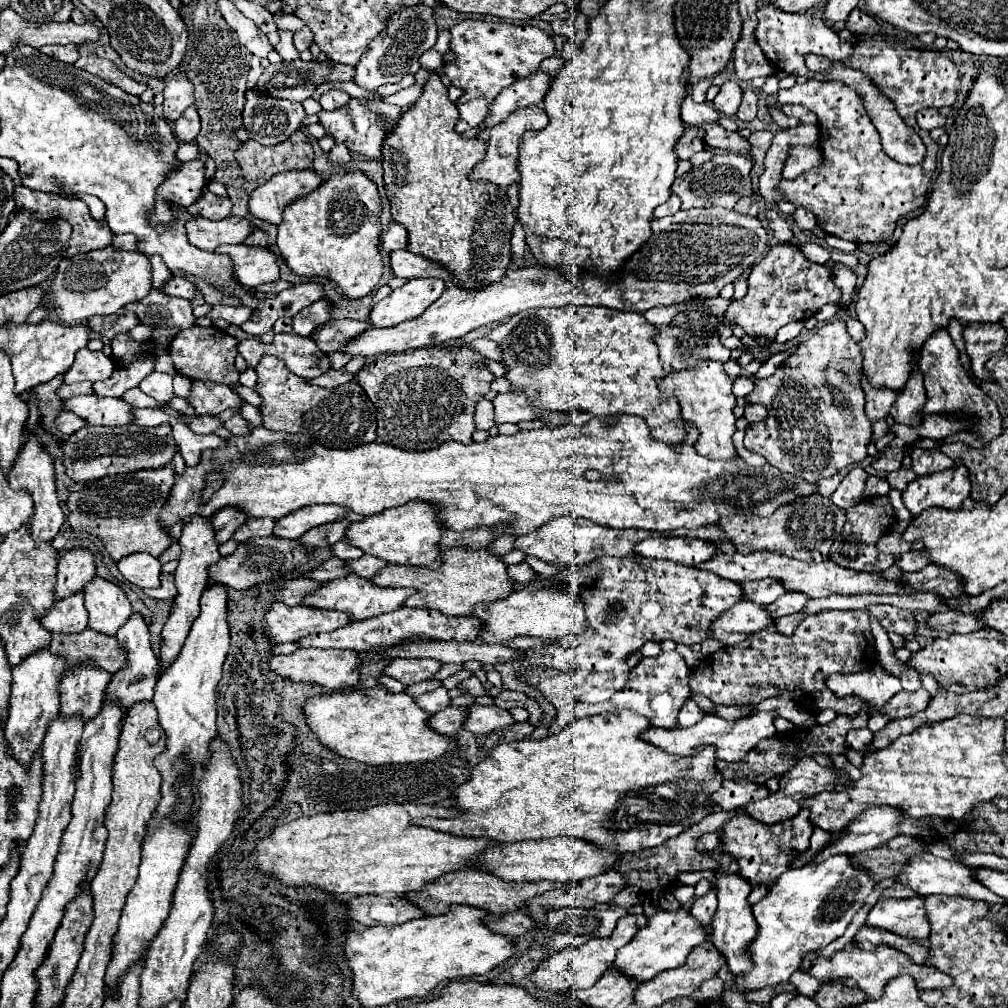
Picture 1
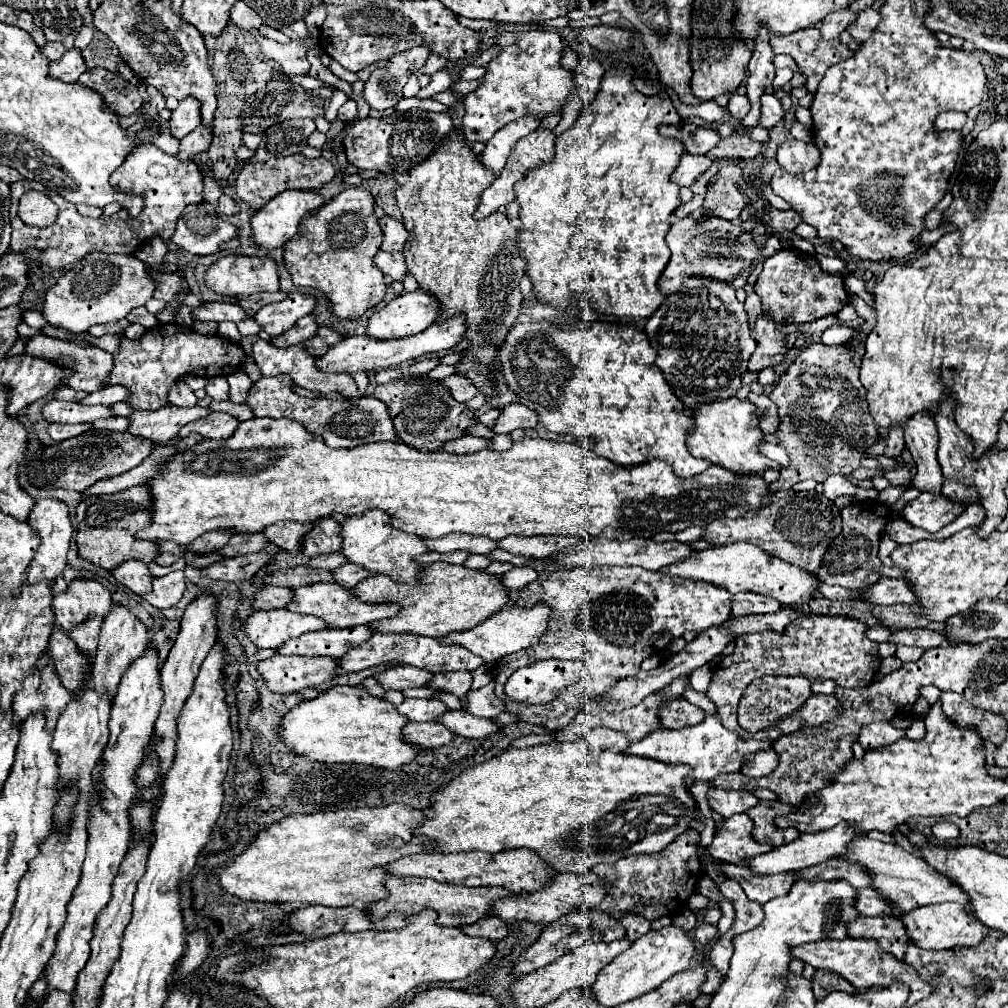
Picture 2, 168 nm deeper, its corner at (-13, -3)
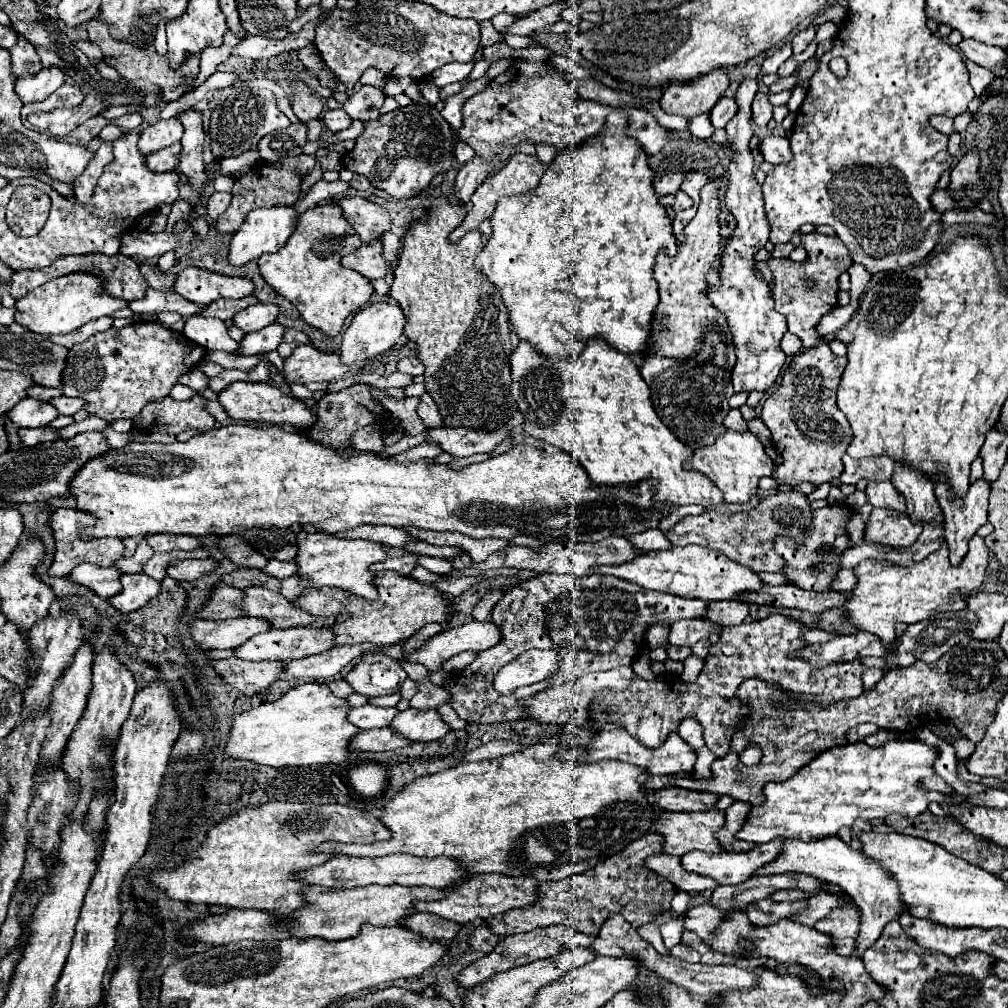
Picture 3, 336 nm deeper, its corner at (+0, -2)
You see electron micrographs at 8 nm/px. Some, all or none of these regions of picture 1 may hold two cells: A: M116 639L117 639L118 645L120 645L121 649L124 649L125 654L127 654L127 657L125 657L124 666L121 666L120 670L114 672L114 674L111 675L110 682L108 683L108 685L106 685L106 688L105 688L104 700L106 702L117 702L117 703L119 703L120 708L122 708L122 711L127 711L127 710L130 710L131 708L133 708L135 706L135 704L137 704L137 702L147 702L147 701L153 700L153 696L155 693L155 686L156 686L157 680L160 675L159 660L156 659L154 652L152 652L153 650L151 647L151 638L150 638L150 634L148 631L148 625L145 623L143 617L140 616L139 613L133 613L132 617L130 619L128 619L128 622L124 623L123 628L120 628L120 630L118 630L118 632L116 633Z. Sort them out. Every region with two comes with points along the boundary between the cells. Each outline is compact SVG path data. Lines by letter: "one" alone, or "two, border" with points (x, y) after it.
A: one

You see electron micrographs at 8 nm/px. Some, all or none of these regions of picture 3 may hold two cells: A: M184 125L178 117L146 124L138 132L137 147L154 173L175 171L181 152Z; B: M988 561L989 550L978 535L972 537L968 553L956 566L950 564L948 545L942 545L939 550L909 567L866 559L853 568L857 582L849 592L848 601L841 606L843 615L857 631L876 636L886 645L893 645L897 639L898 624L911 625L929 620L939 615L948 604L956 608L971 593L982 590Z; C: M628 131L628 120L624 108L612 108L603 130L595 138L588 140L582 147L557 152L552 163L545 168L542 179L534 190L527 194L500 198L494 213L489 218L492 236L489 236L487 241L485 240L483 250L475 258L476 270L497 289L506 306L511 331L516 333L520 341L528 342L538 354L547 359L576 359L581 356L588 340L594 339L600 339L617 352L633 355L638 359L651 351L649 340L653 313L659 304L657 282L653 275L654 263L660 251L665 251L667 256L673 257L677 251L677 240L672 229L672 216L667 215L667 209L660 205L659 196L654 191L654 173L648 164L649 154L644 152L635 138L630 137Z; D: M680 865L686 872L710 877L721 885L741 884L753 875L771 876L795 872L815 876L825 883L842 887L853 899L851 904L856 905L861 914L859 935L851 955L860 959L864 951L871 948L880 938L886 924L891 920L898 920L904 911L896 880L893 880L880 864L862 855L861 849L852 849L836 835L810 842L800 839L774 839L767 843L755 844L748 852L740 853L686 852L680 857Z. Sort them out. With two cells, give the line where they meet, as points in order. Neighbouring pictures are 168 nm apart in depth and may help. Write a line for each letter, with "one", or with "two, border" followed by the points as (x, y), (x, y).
A: two, border (180, 143), (163, 147), (146, 157)
B: one
C: one
D: two, border (783, 839), (782, 848), (778, 854), (770, 863), (761, 867), (755, 874)

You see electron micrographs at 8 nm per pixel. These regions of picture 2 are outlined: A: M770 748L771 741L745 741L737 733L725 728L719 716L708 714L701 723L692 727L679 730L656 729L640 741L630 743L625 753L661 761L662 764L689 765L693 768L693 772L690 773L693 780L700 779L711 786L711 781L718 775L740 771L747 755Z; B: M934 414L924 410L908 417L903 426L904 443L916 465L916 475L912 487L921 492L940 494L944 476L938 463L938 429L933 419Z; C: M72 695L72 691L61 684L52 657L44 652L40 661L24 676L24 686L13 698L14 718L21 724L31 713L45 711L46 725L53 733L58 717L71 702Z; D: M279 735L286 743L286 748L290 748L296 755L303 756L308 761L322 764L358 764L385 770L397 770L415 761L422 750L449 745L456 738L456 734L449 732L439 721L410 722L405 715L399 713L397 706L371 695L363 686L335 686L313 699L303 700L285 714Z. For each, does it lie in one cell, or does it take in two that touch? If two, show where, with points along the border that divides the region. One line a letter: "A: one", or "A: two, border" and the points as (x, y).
A: one
B: one
C: one
D: two, border (409, 721), (401, 733), (408, 743), (416, 744), (422, 749)

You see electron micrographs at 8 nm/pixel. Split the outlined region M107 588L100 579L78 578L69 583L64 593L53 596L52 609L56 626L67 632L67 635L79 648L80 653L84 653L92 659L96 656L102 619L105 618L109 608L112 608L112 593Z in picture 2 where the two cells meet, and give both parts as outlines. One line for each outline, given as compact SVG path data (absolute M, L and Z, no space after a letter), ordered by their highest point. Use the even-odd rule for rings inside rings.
M73 579L64 593L53 596L56 626L68 632L73 625L88 620L88 616L104 619L112 608L112 593L107 588L100 579Z
M88 616L88 620L81 624L73 625L67 635L73 639L80 653L94 658L98 647L98 637L101 629L102 619L97 616Z

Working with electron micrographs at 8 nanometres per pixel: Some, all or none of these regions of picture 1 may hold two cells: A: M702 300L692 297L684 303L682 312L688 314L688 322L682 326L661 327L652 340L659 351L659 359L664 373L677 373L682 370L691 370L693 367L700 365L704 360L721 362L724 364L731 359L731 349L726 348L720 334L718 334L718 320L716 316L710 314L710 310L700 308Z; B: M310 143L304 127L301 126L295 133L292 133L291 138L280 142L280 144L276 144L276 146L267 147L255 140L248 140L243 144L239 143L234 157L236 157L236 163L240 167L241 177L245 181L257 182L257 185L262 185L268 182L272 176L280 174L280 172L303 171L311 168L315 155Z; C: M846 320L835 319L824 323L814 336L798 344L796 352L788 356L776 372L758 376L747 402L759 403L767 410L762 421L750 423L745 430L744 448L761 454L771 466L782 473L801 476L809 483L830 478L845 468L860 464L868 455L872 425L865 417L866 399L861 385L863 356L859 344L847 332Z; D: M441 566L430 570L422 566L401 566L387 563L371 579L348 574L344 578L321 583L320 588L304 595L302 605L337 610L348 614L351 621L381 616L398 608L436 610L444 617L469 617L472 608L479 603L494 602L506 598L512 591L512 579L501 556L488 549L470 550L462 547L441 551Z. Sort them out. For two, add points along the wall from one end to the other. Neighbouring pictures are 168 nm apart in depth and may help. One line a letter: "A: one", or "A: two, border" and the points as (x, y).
A: one
B: one
C: one
D: two, border (371, 579), (373, 584), (384, 588), (410, 588), (413, 591), (403, 601), (403, 604)

